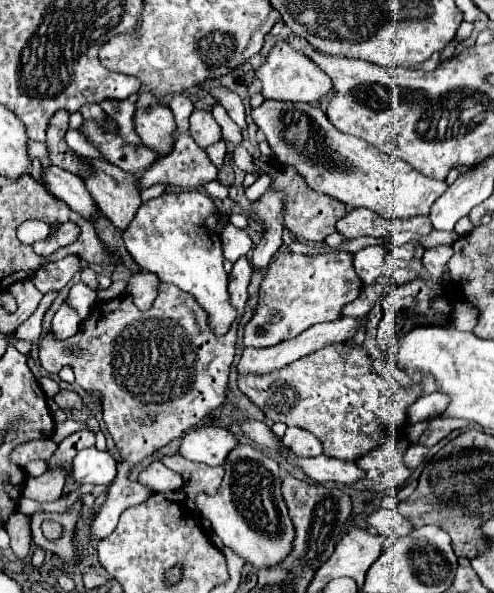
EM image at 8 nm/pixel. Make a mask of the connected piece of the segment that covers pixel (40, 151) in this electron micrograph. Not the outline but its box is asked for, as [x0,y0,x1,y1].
[29,140,51,168]

